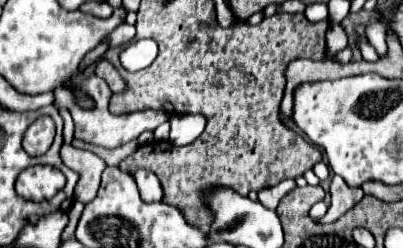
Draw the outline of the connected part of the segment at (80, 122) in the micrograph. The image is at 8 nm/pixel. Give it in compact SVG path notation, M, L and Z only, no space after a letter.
M97 75L85 79L81 83L81 91L95 99L95 105L91 109L81 109L81 105L77 105L77 97L71 89L65 89L65 87L57 87L55 89L55 99L57 99L57 107L67 107L73 115L73 121L75 121L75 137L85 141L85 143L91 143L91 145L101 145L101 147L119 147L119 145L125 145L133 139L137 139L143 131L153 131L155 127L159 127L161 123L165 123L169 119L169 113L165 111L133 111L133 113L123 113L123 115L113 115L109 111L109 99L111 99L111 89L107 87L107 83L103 79L99 79Z

